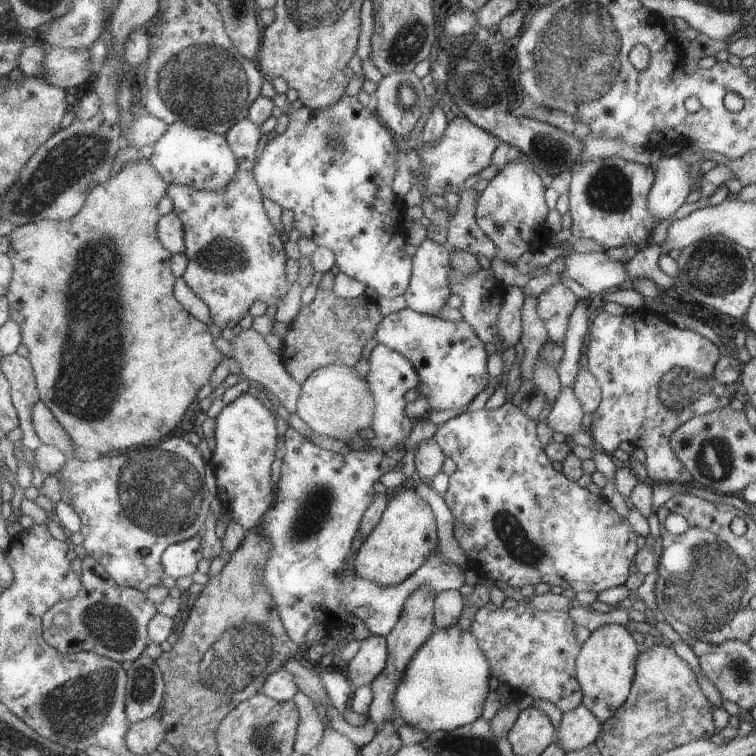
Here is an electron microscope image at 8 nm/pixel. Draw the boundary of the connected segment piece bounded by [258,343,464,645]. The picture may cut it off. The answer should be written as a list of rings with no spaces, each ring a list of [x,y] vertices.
[[[380,343],[369,352],[368,361],[369,371],[364,380],[367,382],[369,391],[371,391],[374,408],[369,426],[373,430],[373,438],[368,440],[367,449],[360,450],[357,446],[357,449],[349,448],[344,454],[325,451],[314,446],[299,432],[288,427],[279,444],[285,454],[279,461],[281,467],[279,474],[274,479],[276,498],[258,521],[260,536],[264,537],[270,545],[269,555],[266,556],[261,570],[261,584],[265,590],[269,590],[287,636],[297,645],[306,641],[305,634],[312,625],[349,626],[345,622],[348,615],[361,621],[372,635],[384,637],[395,626],[405,598],[417,586],[425,584],[436,595],[444,590],[458,590],[464,584],[463,570],[459,569],[458,566],[449,564],[437,551],[438,546],[434,554],[427,558],[424,564],[406,576],[403,582],[399,582],[393,587],[381,586],[375,582],[363,580],[355,572],[347,572],[345,569],[345,561],[348,557],[353,559],[353,554],[355,554],[351,552],[351,541],[357,534],[363,512],[375,494],[373,484],[379,481],[383,474],[393,471],[403,459],[405,452],[402,450],[403,443],[414,427],[411,420],[405,417],[406,401],[403,396],[407,390],[415,389],[420,382],[411,362]]]

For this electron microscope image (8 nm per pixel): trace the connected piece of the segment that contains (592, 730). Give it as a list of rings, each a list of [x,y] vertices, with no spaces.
[[[582,704],[561,713],[561,722],[554,730],[554,738],[564,751],[581,750],[595,742],[599,736],[601,722]]]

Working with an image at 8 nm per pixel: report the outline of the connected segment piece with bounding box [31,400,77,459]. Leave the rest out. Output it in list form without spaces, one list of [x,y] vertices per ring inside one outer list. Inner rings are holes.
[[[39,400],[31,410],[31,423],[40,443],[56,447],[67,459],[77,450],[70,442],[47,406]]]

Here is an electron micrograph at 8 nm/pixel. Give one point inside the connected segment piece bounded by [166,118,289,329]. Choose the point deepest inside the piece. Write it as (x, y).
(235, 256)

